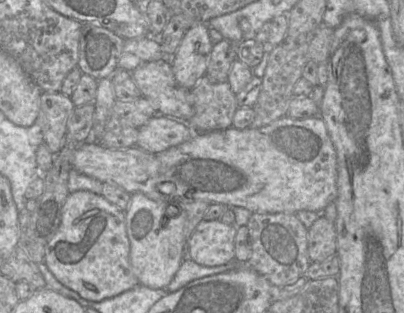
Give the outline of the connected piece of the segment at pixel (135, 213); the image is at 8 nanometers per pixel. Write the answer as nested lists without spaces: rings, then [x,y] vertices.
[[[142,193],[131,194],[125,211],[126,232],[130,242],[130,263],[140,285],[151,289],[166,289],[186,258],[185,213],[182,210],[178,213],[177,207],[178,203],[157,202]]]

